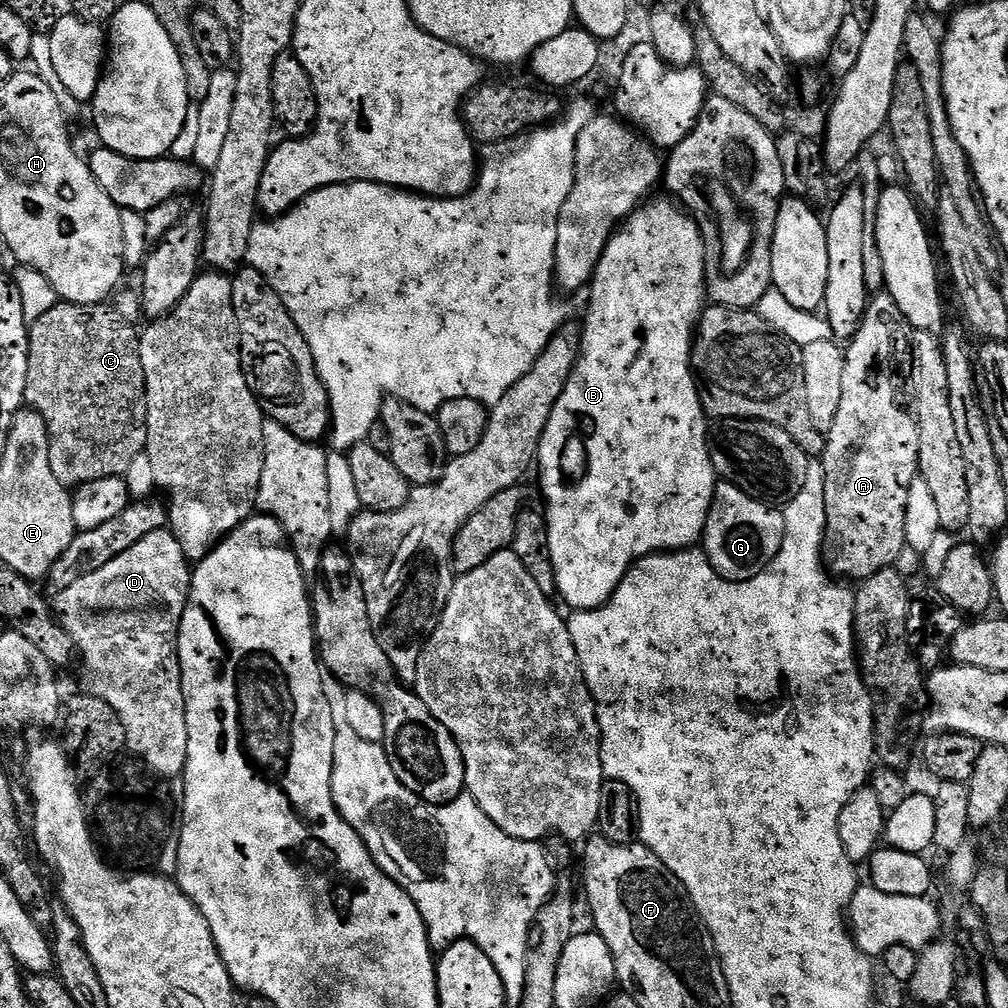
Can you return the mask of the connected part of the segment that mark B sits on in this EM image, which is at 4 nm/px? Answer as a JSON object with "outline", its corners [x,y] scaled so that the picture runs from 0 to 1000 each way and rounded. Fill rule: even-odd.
{"outline":[[[666,197],[647,198],[635,205],[607,231],[601,248],[589,268],[585,279],[587,291],[583,294],[583,311],[577,316],[577,340],[571,365],[565,371],[554,399],[548,405],[546,419],[536,436],[534,465],[536,464],[536,488],[540,491],[539,507],[544,513],[546,534],[546,558],[550,558],[550,573],[555,594],[564,599],[564,604],[584,607],[596,603],[613,585],[619,570],[638,552],[650,552],[653,548],[670,548],[695,539],[702,507],[708,494],[712,473],[702,449],[704,421],[700,416],[698,401],[694,397],[694,385],[687,367],[687,338],[694,311],[700,305],[700,271],[704,255],[698,251],[700,238],[694,231],[694,223]]]}

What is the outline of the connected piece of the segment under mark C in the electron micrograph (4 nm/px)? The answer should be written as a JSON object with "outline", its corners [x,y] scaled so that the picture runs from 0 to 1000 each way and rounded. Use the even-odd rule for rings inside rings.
{"outline":[[[57,300],[28,326],[28,370],[24,395],[27,404],[40,409],[50,431],[50,466],[63,484],[74,486],[97,474],[122,474],[133,454],[147,443],[147,400],[141,367],[139,329],[110,301]]]}

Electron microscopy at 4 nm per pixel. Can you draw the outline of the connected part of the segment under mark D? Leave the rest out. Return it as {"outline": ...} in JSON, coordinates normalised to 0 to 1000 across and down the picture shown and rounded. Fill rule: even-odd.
{"outline":[[[170,526],[145,530],[137,542],[129,542],[125,550],[117,550],[113,558],[105,558],[101,565],[77,573],[73,581],[55,588],[54,606],[60,618],[73,633],[78,654],[83,654],[86,686],[101,692],[121,712],[125,724],[125,742],[132,746],[154,769],[178,771],[187,755],[185,696],[179,664],[179,618],[187,600],[191,564]]]}

